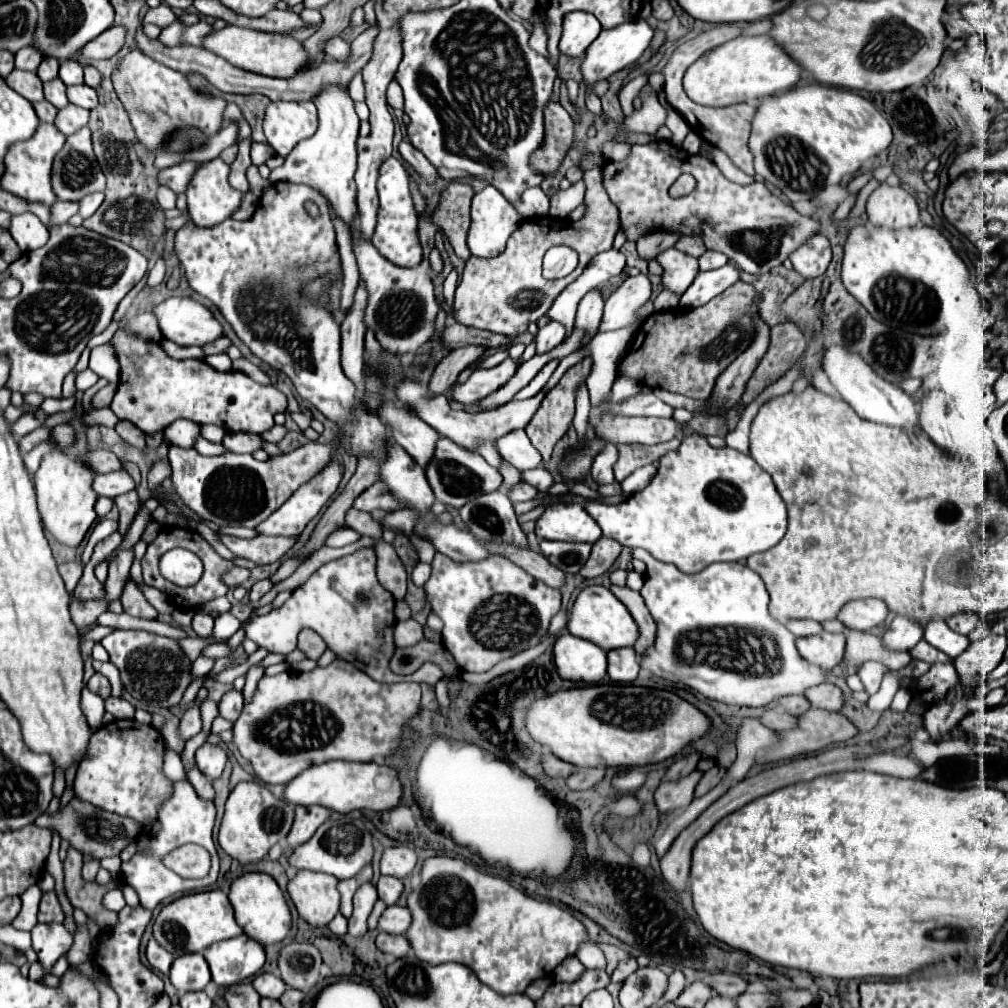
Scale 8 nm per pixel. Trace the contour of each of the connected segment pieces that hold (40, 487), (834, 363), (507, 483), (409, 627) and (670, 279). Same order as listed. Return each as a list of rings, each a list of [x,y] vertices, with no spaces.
[[[51,451],[43,457],[37,473],[35,473],[35,489],[37,489],[38,509],[43,517],[43,525],[65,545],[79,545],[97,519],[95,501],[97,493],[93,491],[95,473],[79,459],[73,459],[61,451]]]
[[[831,345],[823,353],[823,371],[827,373],[831,385],[839,391],[839,395],[863,417],[875,423],[887,423],[897,427],[915,427],[919,425],[919,413],[917,403],[911,395],[901,391],[897,385],[885,381],[879,377],[871,365],[855,351],[843,347],[843,345]]]
[[[501,459],[499,473],[503,475],[503,489],[505,489],[505,491],[509,491],[513,485],[517,485],[517,483],[521,481],[521,471],[515,469],[511,463],[507,463],[505,459]]]
[[[415,619],[399,621],[395,625],[395,641],[397,643],[419,643],[423,639],[423,627]]]
[[[675,247],[665,249],[655,257],[655,261],[663,267],[663,287],[675,293],[685,293],[699,273],[697,259],[677,251]]]

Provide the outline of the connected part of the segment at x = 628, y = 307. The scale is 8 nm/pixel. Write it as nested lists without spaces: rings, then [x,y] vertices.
[[[641,273],[637,277],[629,277],[625,285],[621,285],[605,301],[603,317],[599,332],[613,331],[631,324],[641,324],[636,311],[645,305],[651,297],[651,283]]]

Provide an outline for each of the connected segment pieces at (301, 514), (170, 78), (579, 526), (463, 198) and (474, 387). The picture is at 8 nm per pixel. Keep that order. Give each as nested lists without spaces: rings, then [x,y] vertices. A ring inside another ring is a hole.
[[[337,459],[325,467],[317,477],[299,487],[289,501],[285,501],[269,519],[257,529],[263,535],[299,535],[305,525],[323,509],[323,505],[337,491],[341,481],[341,469]]]
[[[131,51],[119,61],[113,73],[113,87],[131,117],[137,141],[147,153],[157,155],[163,141],[183,127],[195,127],[207,137],[219,133],[223,127],[223,111],[227,105],[223,99],[197,93],[183,73],[145,57],[141,51]]]
[[[555,503],[555,505],[549,505],[543,511],[543,515],[537,519],[535,535],[539,539],[595,543],[601,537],[601,527],[581,505]]]
[[[451,183],[443,193],[439,207],[433,215],[433,221],[445,231],[455,253],[461,259],[469,259],[467,249],[467,231],[469,231],[469,207],[471,207],[473,189],[467,183]]]
[[[535,341],[526,347],[519,361],[511,361],[508,357],[497,367],[493,369],[479,369],[479,371],[473,371],[473,375],[469,377],[467,383],[463,385],[453,385],[451,391],[453,391],[453,399],[459,401],[459,403],[465,403],[465,405],[473,405],[473,403],[479,403],[481,399],[485,399],[489,393],[495,393],[499,387],[503,387],[511,375],[515,373],[515,365],[522,364],[523,362],[531,359],[536,354]]]

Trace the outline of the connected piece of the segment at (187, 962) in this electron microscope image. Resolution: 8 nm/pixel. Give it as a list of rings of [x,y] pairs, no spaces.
[[[203,953],[181,955],[171,965],[171,983],[179,991],[179,995],[187,991],[201,991],[211,981],[209,965]]]

